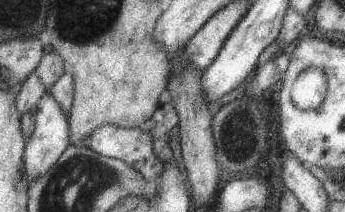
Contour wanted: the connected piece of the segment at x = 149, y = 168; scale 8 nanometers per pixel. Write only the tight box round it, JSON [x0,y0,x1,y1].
[80,125,163,181]

